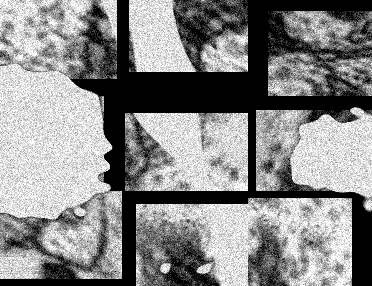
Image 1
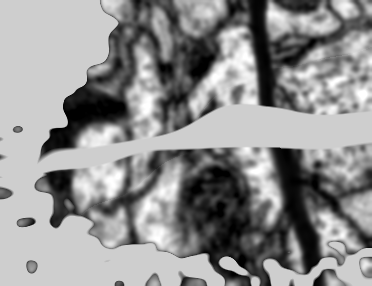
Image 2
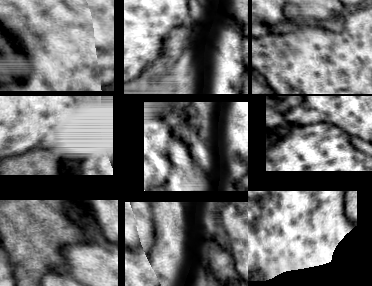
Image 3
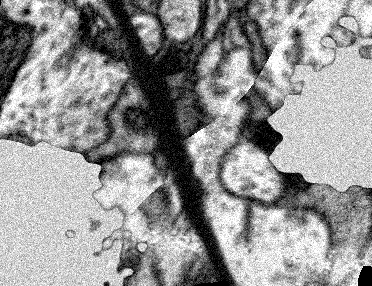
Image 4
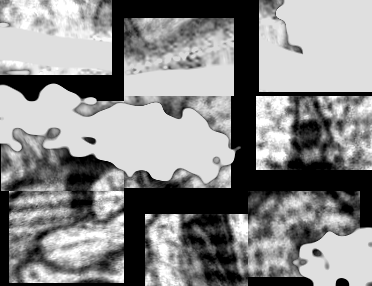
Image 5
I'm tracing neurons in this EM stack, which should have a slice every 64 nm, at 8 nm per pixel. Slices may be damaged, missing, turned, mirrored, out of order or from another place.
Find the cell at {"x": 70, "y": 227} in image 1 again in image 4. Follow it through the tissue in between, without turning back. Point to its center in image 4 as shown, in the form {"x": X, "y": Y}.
{"x": 284, "y": 233}

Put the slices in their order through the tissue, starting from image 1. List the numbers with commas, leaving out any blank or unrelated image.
1, 3, 5, 2, 4

